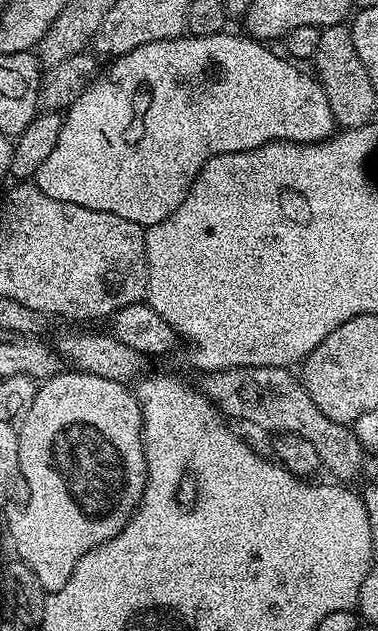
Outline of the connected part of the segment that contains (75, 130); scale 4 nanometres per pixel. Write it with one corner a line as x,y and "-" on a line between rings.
223,32
216,36
183,36
181,38
169,38
168,40
152,40
152,44
142,44
140,48
132,48
132,52
122,54
113,59
109,64
110,71
99,73
98,77
91,82
90,87
80,95
77,100
68,107
62,119
60,128
60,140
56,140
56,148
40,164
40,172
36,175
36,185
44,196
52,196
52,200
80,204
84,208
92,208
100,212
112,212
124,220
132,220
143,228
160,224
188,196
196,176
202,170
202,165
210,158
232,152
244,152
260,148
265,142
324,142
335,133
336,123
332,116
332,108
328,108
328,96
324,88
319,84
313,73
305,74
297,70
295,63
289,57
281,53
273,54
269,45
255,40
241,33
230,34

